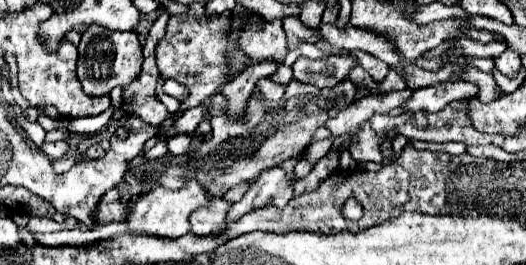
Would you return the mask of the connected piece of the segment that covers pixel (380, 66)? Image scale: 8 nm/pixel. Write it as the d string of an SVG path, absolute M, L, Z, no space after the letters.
M349 51L349 53L353 53L353 55L357 57L359 65L361 65L375 81L383 81L385 75L387 75L389 69L391 69L385 61L377 59L377 57L371 55L371 53L365 53L365 51Z

